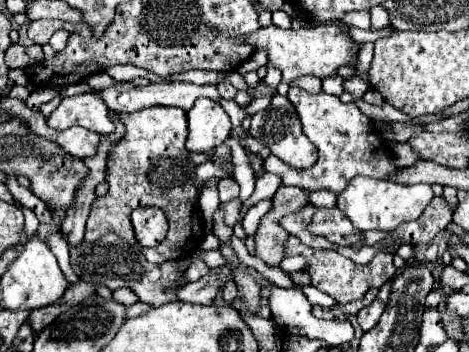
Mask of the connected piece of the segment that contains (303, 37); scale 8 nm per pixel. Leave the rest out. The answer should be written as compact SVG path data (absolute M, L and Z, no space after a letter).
M331 23L331 25L317 25L317 27L299 27L299 29L279 29L275 25L257 29L255 33L247 35L249 43L255 49L265 49L269 55L269 63L283 73L283 81L277 87L277 93L287 96L289 91L289 81L301 75L315 75L319 79L331 77L337 73L339 67L345 67L351 63L353 55L357 53L357 41L345 31L341 23Z

